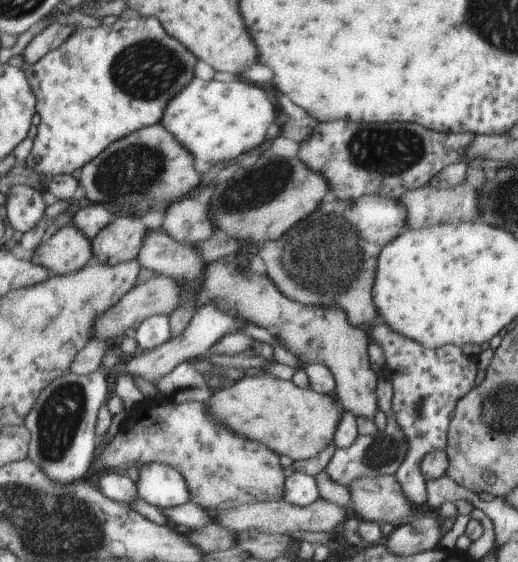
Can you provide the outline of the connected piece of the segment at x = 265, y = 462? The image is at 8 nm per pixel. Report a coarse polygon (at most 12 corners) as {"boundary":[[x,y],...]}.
{"boundary":[[145,399],[92,463],[165,463],[205,509],[283,500],[281,457]]}

